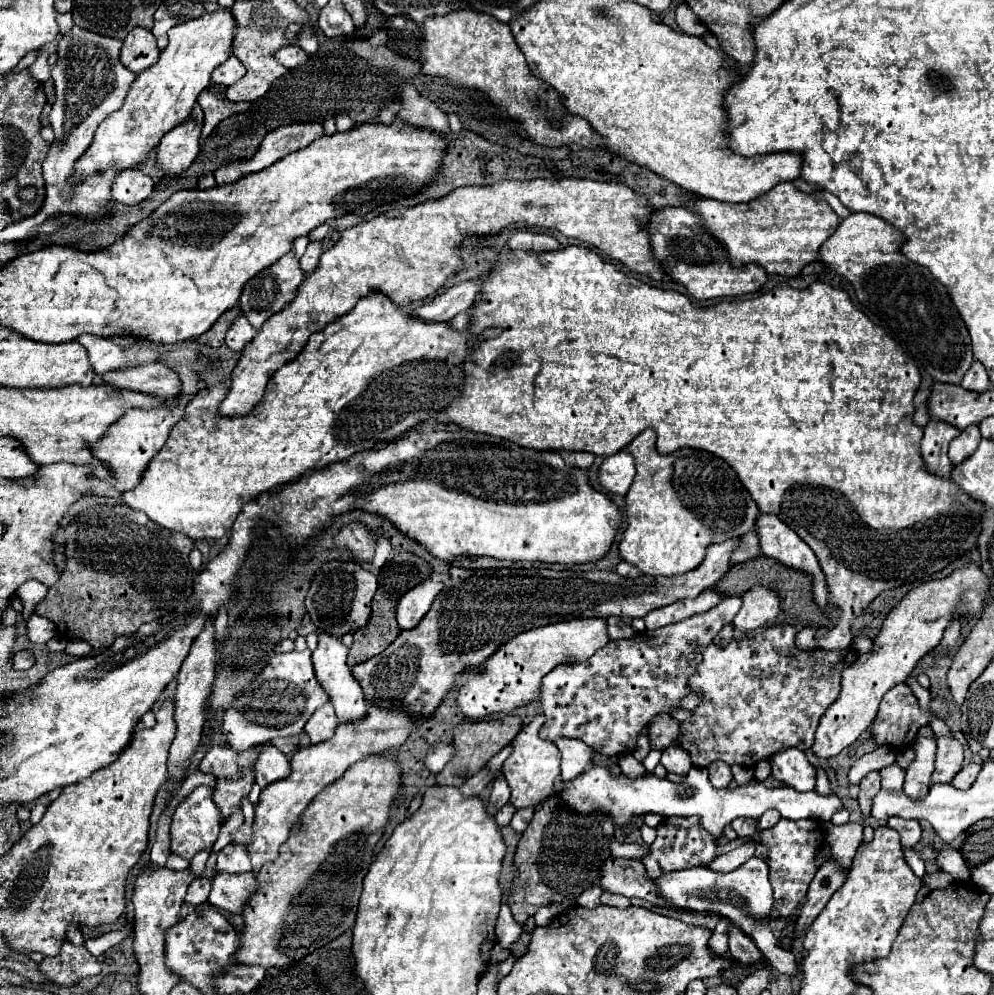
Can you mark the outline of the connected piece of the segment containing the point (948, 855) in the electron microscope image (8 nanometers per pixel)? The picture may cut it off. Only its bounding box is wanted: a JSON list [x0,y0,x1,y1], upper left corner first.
[937,847,971,881]

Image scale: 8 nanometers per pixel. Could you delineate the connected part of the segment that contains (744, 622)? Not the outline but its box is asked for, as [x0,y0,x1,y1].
[733,587,779,633]

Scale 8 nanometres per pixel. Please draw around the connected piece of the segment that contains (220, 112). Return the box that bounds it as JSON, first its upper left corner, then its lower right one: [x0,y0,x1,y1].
[197,89,251,145]

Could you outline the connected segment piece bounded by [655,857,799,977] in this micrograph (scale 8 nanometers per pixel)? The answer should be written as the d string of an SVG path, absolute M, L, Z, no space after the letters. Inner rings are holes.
M751 857L747 863L737 867L731 873L715 873L705 867L693 867L685 871L671 871L667 875L661 875L657 881L659 893L673 903L675 907L687 909L687 911L707 911L723 915L731 921L735 921L737 927L741 927L761 949L761 953L769 959L769 963L783 975L795 977L799 973L795 955L791 951L783 951L775 945L775 937L769 925L769 913L773 905L773 889L769 885L769 869L767 863L759 857ZM757 919L763 919L761 923L755 923Z

